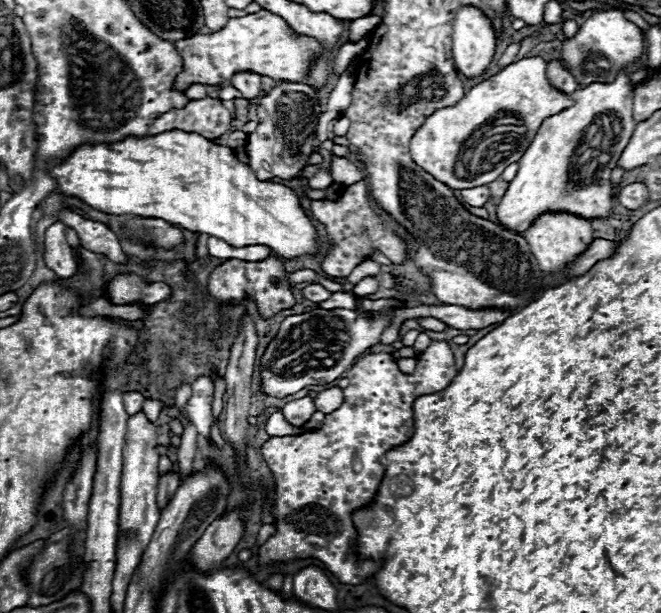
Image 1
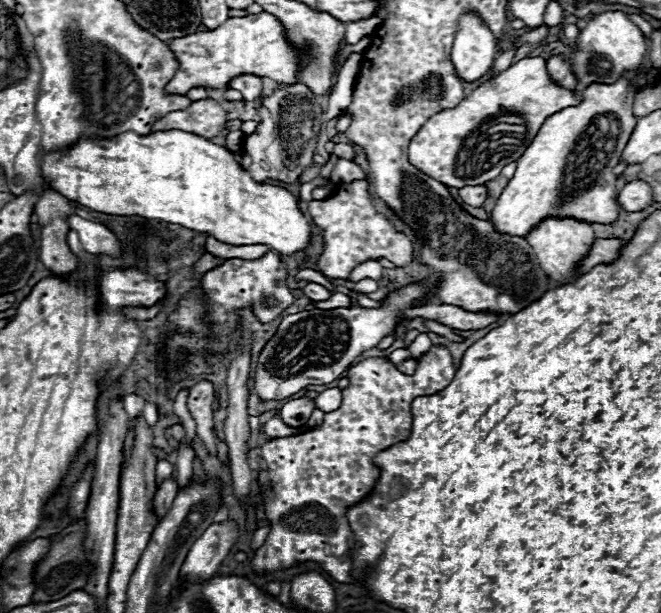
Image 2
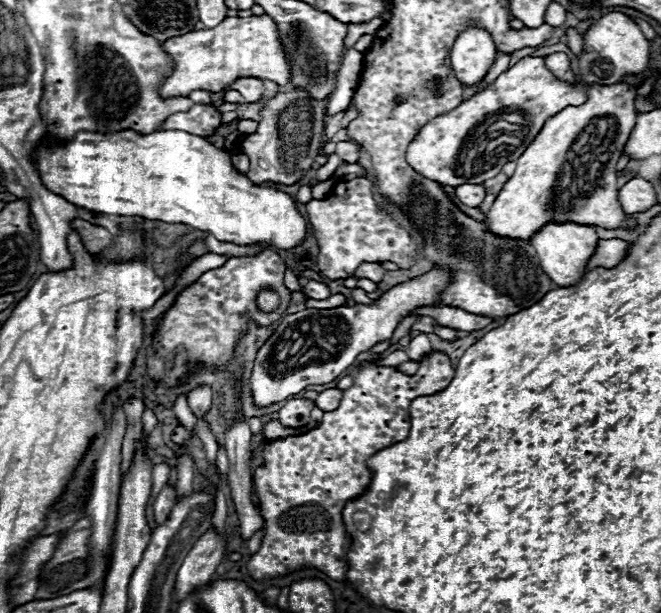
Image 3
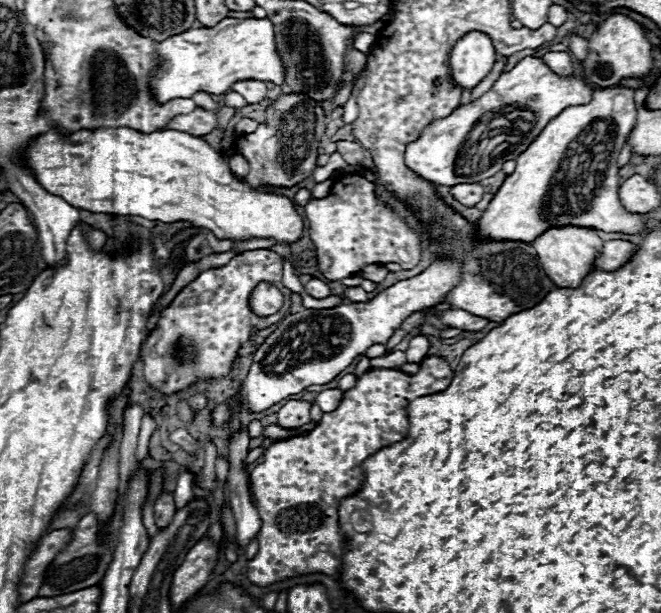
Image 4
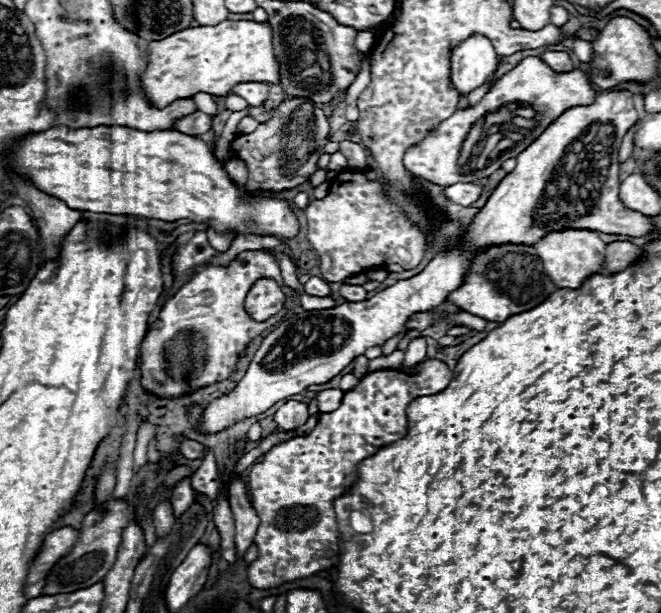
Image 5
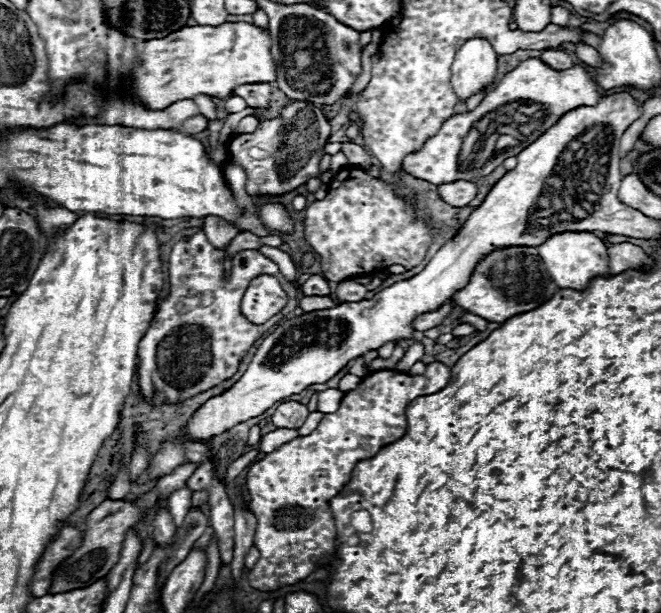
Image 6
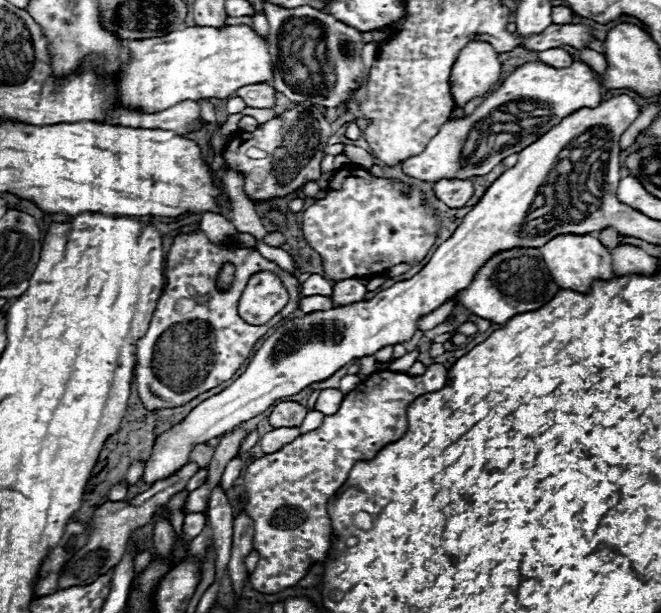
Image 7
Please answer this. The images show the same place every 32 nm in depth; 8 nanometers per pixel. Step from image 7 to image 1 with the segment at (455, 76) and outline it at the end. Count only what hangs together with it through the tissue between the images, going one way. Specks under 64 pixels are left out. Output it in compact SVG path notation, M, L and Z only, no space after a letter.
M462 6L454 18L452 60L468 78L480 76L492 62L496 50L496 34L492 22L482 10Z

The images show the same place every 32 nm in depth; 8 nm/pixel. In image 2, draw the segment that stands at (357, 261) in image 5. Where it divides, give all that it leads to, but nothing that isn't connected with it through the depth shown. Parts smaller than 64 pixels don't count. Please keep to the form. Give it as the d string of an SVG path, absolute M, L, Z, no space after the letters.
M368 180L340 184L336 196L326 200L312 200L308 212L324 234L324 252L318 260L318 268L328 278L348 278L358 264L376 260L380 256L388 258L396 266L408 266L412 262L412 242L402 232L396 232L394 226L374 210Z

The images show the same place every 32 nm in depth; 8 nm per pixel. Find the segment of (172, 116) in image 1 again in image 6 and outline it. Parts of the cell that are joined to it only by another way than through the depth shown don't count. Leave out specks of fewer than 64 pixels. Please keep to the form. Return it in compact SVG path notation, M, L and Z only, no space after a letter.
M196 114L192 118L188 118L184 124L182 124L182 132L184 134L198 134L198 132L204 132L208 128L208 118L202 116L202 114Z

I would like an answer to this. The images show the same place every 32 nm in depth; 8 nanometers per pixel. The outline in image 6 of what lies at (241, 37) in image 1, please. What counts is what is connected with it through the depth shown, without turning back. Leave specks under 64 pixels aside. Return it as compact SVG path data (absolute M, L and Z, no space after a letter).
M224 22L220 26L190 26L162 40L136 44L142 66L134 70L134 92L150 110L198 94L226 98L240 84L276 82L276 64L270 54L270 32L250 22Z

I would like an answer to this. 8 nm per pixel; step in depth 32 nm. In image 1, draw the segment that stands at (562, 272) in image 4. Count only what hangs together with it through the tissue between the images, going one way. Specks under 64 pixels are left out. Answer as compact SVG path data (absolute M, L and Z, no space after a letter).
M544 212L528 226L528 230L522 236L530 244L530 250L534 252L540 268L544 272L554 272L586 250L586 246L592 242L592 228L590 222L582 216L566 212Z

